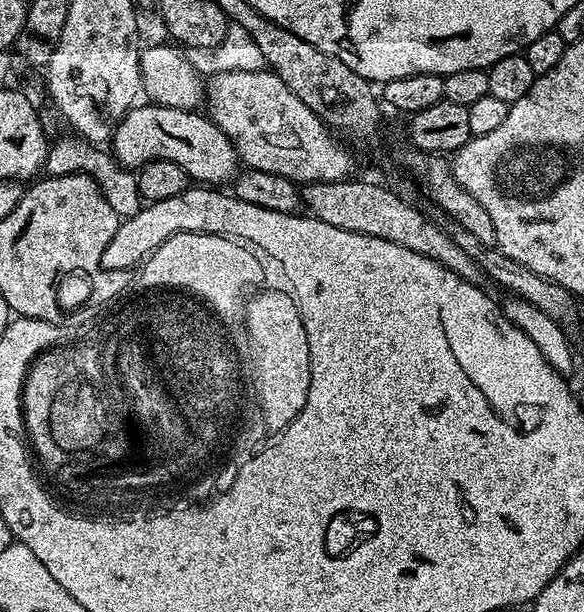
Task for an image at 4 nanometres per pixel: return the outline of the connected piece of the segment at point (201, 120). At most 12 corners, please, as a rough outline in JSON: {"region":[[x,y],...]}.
{"region":[[153,104],[114,129],[121,166],[172,160],[198,184],[239,173],[205,113]]}

